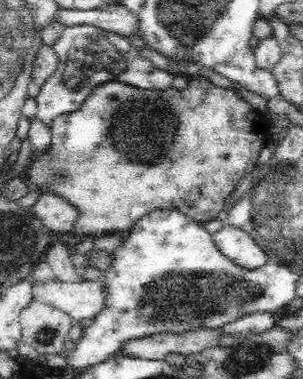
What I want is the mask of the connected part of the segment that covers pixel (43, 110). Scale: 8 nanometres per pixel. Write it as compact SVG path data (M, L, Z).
M93 25L65 26L62 35L51 48L58 56L58 67L35 97L37 110L34 119L45 127L51 127L51 121L60 114L80 109L94 88L110 81L119 81L131 87L151 91L162 91L172 87L174 75L157 68L150 60L143 58L137 50L138 43L126 36L104 31Z

